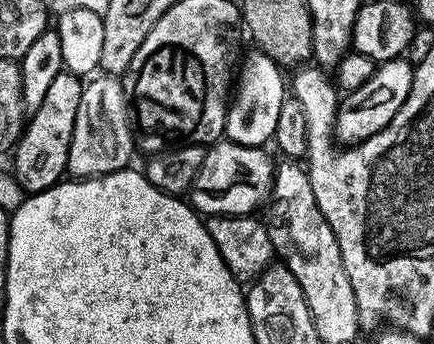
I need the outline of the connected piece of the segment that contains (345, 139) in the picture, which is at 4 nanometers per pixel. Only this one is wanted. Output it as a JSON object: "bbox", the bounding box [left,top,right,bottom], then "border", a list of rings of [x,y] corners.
{"bbox":[333,58,414,146],"border":[[[398,58],[395,60],[382,60],[373,69],[371,78],[359,86],[359,90],[348,93],[344,97],[345,101],[338,103],[335,108],[335,117],[333,128],[337,131],[337,140],[341,146],[352,146],[361,144],[367,138],[371,138],[375,134],[379,134],[379,130],[383,130],[391,122],[391,118],[395,118],[395,114],[399,114],[399,110],[403,106],[403,102],[407,102],[407,94],[411,94],[411,82],[413,81],[414,65],[410,64],[408,59]]]}

